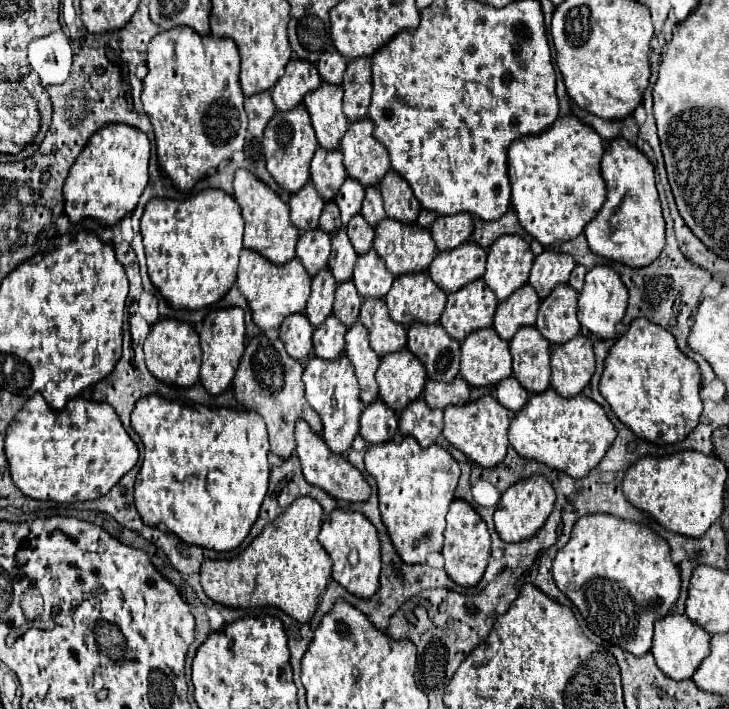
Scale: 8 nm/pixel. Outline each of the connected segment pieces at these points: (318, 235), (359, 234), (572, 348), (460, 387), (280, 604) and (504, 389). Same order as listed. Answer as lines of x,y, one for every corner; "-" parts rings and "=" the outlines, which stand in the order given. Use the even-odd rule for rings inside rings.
308,229
300,233
296,245
296,257
302,261
308,275
316,275
322,267
328,265
330,257
330,235
322,229
=
360,213
350,219
346,231
348,231
350,243
354,245
354,249
356,249
358,255
368,253
372,249
372,243
374,243
374,227
368,225
366,219
=
580,333
568,343
556,345
552,349
552,387
562,397
574,397
590,383
594,375
594,353
592,337
=
460,375
452,383
428,379
422,397
430,407
436,409
444,409
446,405
464,405
470,397
470,385
=
296,499
278,519
268,523
262,533
234,559
206,559
200,569
204,593
226,607
264,607
272,605
300,623
308,623
318,607
320,595
330,581
332,559
318,541
322,507
316,499
=
506,377
496,385
496,399
510,409
510,413
516,413
522,409
522,405
528,401
528,391
518,383
516,377

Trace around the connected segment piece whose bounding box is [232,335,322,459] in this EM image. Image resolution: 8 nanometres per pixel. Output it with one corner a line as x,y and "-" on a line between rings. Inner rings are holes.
258,335
246,343
246,351
242,355
242,361
234,375
234,393
236,399
246,407
254,409
262,415
268,435
270,435
270,451
282,459
288,459
294,449
294,423
296,419
308,421
308,425
314,429
314,433
322,431
320,415
308,405
304,395
304,383
302,383
302,365
300,361
292,359
280,339
268,339
266,335

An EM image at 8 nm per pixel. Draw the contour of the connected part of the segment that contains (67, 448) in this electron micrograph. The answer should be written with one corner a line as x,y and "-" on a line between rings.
34,395
26,401
26,405
14,417
14,423
8,427
6,435
6,459
10,465
10,475
16,487
32,497
32,499
52,499
58,503
74,503
74,501
90,501
106,495
136,463
138,463
138,447
124,431
114,407
108,403
96,403
82,397
66,403
62,411
44,407
42,395

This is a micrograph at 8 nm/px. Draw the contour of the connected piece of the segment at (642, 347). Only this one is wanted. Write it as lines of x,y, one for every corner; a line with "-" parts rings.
642,317
634,319
628,331
608,351
608,357
604,361
604,373
600,377
600,393
614,409
618,419
626,423
626,427
630,427
638,437
656,445
684,441
686,435
698,425
702,413
702,401
698,395
700,393
698,365
678,349
678,343
670,331

